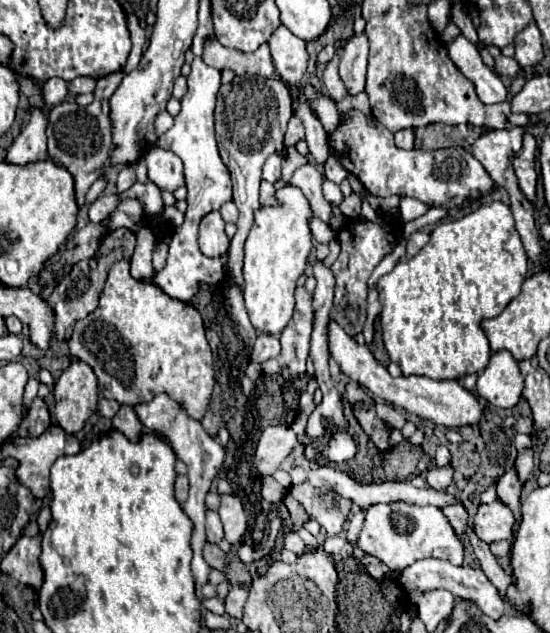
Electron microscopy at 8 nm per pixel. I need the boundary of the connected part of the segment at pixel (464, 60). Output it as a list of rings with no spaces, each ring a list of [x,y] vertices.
[[[458,34],[452,42],[446,44],[446,48],[452,62],[462,70],[466,78],[474,82],[480,102],[484,104],[506,102],[506,88],[502,80],[482,62],[474,44],[470,44],[462,34]]]

